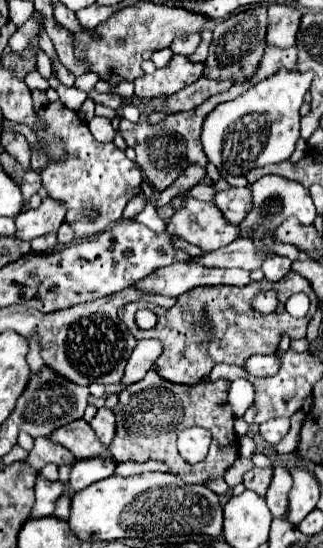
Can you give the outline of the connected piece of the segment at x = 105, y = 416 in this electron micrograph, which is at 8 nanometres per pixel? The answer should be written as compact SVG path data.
M99 407L89 425L95 429L97 437L103 439L103 443L111 443L113 441L113 435L115 435L115 413L111 409Z

